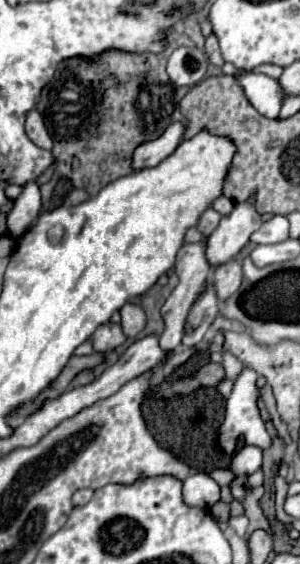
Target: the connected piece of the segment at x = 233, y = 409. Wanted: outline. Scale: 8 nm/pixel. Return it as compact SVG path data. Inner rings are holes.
M245 368L235 380L235 388L227 398L225 420L217 430L217 446L225 454L233 454L241 434L245 434L245 422L257 418L257 372Z

